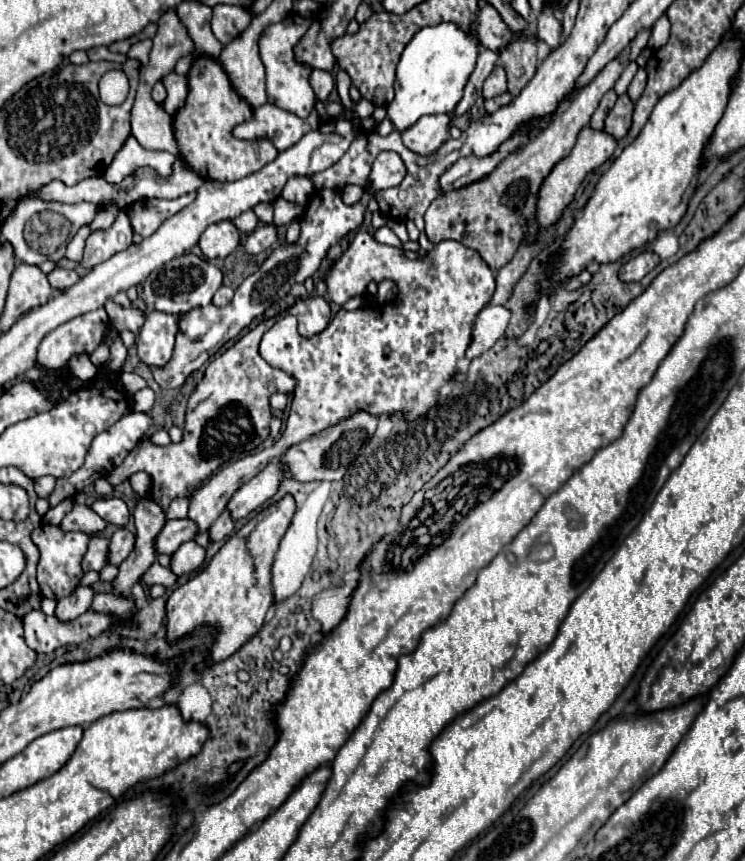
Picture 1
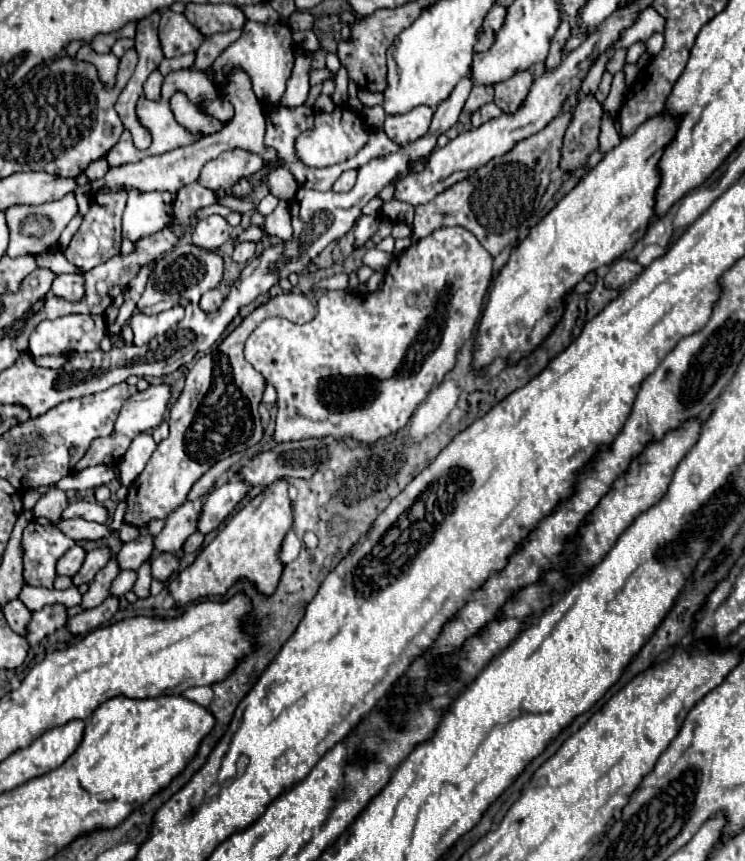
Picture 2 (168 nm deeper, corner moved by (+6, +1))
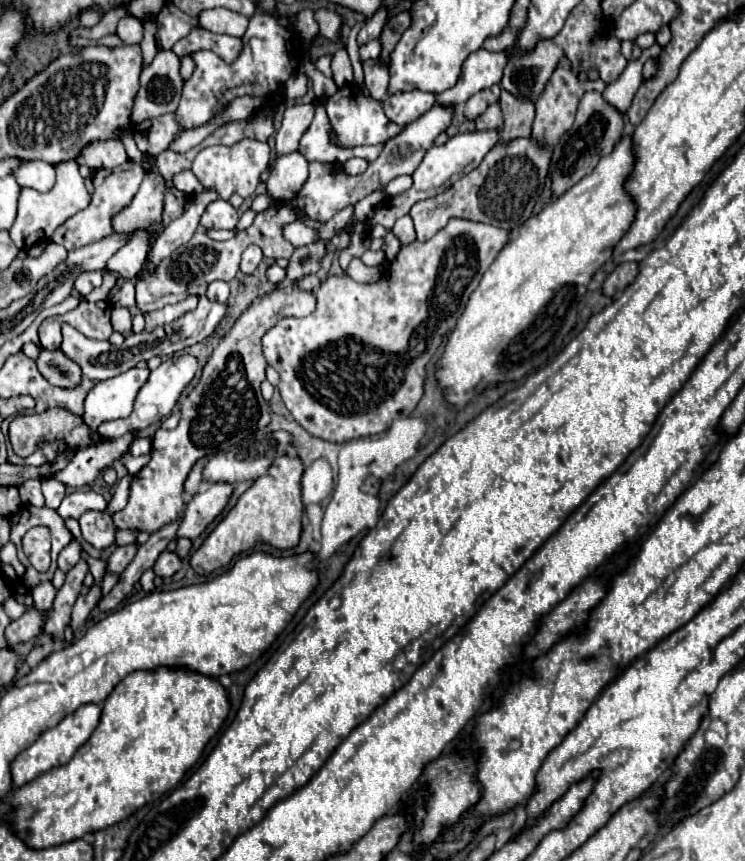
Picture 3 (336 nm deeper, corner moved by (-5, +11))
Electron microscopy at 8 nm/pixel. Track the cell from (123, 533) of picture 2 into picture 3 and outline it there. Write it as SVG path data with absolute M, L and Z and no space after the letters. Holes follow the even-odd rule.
M118 530L116 532L115 544L126 546L135 542L138 532L133 530Z

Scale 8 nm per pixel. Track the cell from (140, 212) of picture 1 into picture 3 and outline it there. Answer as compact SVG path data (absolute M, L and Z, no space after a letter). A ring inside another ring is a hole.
M146 172L132 204L124 208L124 212L120 212L120 216L116 216L116 220L112 222L114 230L120 234L132 234L142 228L146 230L148 226L160 224L166 186L166 180L158 172Z

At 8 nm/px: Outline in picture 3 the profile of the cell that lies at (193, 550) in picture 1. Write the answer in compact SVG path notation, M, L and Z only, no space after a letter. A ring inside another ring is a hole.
M162 552L154 564L154 572L156 572L156 576L170 578L172 574L176 574L180 570L180 566L182 566L182 560L178 558L176 552Z

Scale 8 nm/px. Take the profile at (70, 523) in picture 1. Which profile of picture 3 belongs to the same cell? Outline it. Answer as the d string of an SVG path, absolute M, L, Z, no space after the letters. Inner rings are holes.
M84 512L80 516L80 528L86 542L94 548L108 548L116 538L116 526L108 512Z

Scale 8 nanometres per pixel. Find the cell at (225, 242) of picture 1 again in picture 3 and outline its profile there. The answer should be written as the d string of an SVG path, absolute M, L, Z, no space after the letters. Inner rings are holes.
M214 200L212 204L208 204L204 216L202 216L202 226L206 230L232 230L236 228L240 216L236 212L236 208L226 202L226 200Z

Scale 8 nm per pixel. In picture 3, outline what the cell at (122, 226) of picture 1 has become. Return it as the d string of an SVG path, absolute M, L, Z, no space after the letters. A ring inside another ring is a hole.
M128 160L122 166L116 166L112 170L100 168L92 176L94 194L92 194L90 206L84 212L78 212L76 216L72 216L72 220L68 220L68 224L64 224L64 228L58 228L52 234L52 242L62 244L66 250L78 250L82 246L88 246L88 244L94 244L94 242L100 242L100 240L112 236L114 234L114 228L112 228L114 216L132 202L134 194L138 192L140 182L144 180L144 174L146 174L146 170L138 164L134 164L132 160Z

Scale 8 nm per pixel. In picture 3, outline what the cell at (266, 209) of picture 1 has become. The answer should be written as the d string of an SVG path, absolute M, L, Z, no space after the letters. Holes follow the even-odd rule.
M136 232L108 262L106 262L106 270L110 272L118 272L124 278L136 278L136 274L140 272L148 252L150 252L150 238L154 234L150 232Z

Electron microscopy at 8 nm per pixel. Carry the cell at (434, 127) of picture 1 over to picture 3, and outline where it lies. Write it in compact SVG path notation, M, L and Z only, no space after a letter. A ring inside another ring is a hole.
M416 90L416 92L398 92L398 94L388 96L382 102L386 116L398 126L406 126L406 124L418 120L434 104L436 104L436 94L420 92L420 90Z

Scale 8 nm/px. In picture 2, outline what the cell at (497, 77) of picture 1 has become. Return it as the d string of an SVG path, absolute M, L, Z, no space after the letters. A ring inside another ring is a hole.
M473 84L471 94L469 94L463 110L465 110L467 114L473 114L475 110L479 110L483 104L489 104L489 102L493 102L493 86Z

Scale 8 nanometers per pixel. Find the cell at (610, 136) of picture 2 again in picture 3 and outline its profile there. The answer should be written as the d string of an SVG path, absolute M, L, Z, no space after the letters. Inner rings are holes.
M653 44L650 48L643 50L638 60L628 62L626 70L620 74L620 78L614 84L608 84L604 94L604 100L608 104L612 104L620 114L624 114L630 104L632 104L632 96L636 94L636 90L640 88L643 82L642 68L644 63L654 57L659 56L662 48L657 44Z

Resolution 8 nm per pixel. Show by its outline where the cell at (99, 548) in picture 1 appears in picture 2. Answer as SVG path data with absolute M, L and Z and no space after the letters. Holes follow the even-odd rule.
M73 546L57 560L57 576L73 576L81 568L85 560L85 550L81 546Z

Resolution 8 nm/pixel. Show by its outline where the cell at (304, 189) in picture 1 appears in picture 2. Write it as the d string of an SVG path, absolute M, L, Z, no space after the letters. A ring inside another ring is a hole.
M267 194L261 202L259 202L259 206L257 206L257 212L259 214L263 214L263 216L267 216L267 214L271 214L273 210L275 210L275 206L279 204L279 200L273 196L273 194Z

